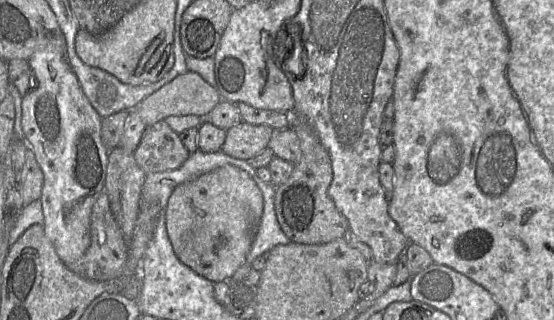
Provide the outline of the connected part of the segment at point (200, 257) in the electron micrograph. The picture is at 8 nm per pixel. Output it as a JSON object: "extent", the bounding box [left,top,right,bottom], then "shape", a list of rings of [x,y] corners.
{"extent":[165,165,264,304],"shape":[[[224,165],[177,185],[165,208],[168,237],[178,259],[212,281],[214,296],[224,304],[229,280],[247,260],[264,212],[264,198],[253,178],[233,165]]]}

